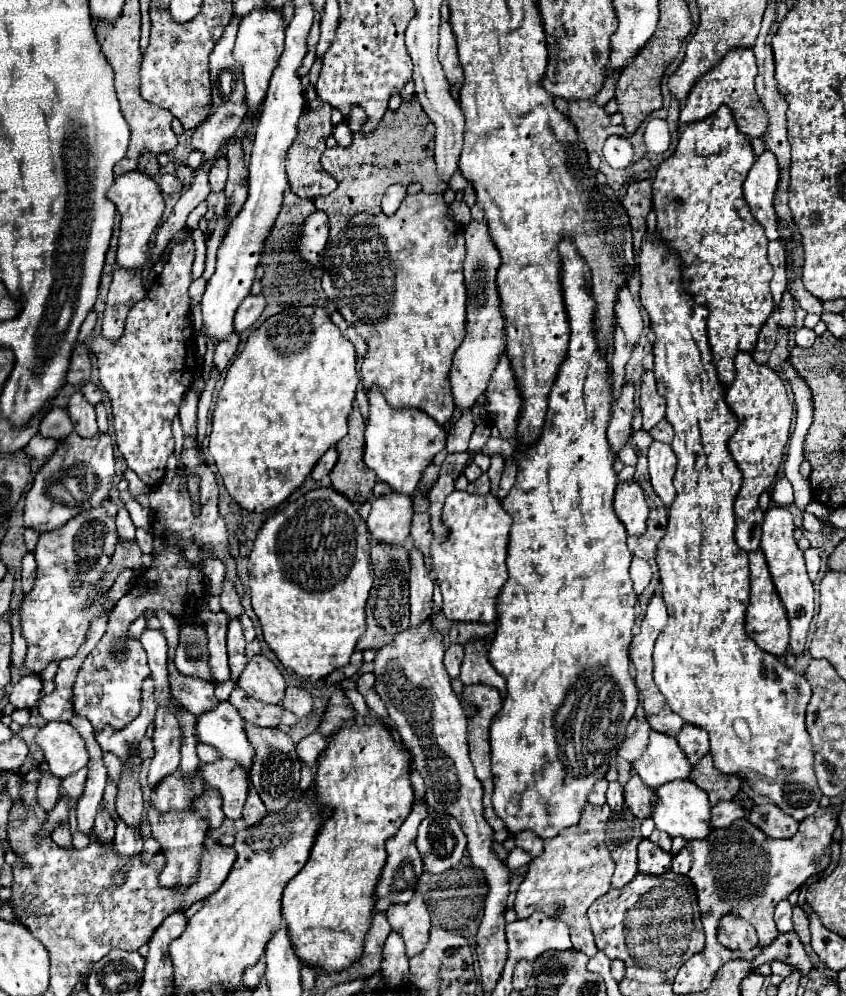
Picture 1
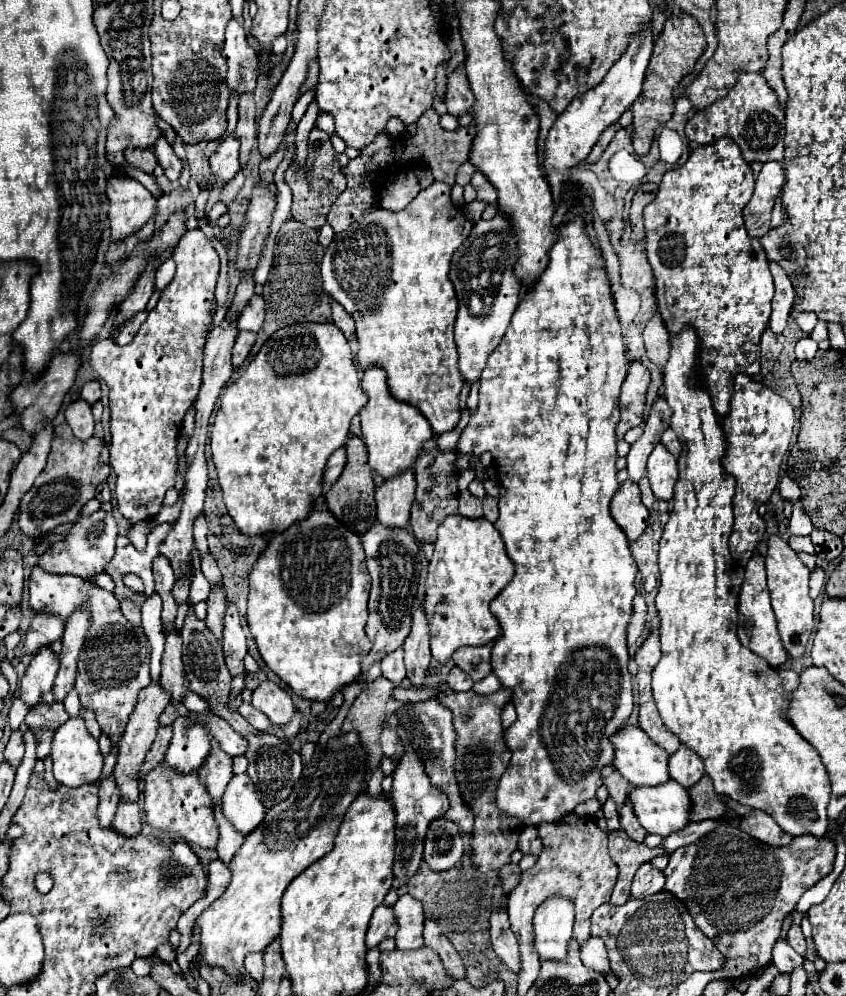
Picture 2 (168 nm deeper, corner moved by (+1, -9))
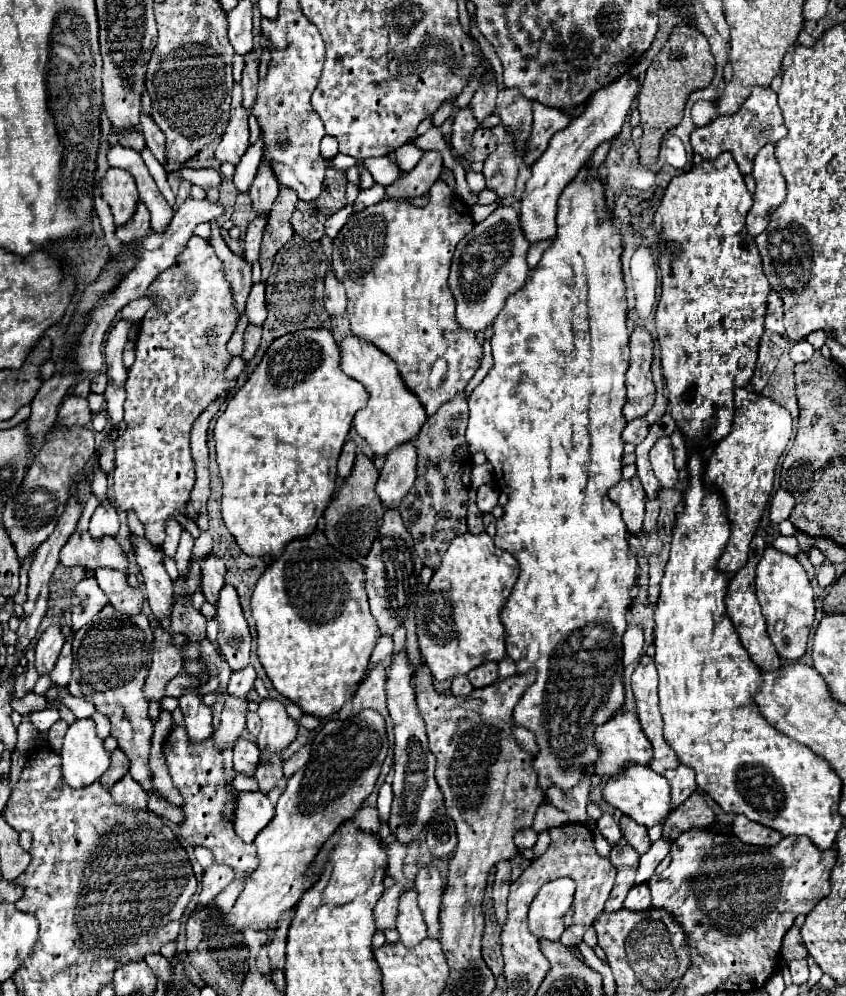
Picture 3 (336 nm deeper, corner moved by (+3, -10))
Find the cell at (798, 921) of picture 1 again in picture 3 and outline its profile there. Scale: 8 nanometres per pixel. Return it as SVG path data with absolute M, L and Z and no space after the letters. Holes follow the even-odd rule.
M793 925L785 937L783 937L783 945L781 945L781 955L785 961L793 961L793 959L805 959L807 957L807 947L801 939L799 929Z

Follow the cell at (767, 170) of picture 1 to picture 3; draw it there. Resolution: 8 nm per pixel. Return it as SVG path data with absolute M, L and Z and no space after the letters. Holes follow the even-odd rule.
M765 145L757 157L753 167L753 177L757 183L757 191L753 195L755 203L747 213L747 233L751 237L761 235L771 219L771 213L783 203L785 199L785 179L775 159L775 145Z

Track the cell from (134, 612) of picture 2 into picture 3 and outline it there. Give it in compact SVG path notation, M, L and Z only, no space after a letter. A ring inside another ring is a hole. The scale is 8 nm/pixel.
M97 569L95 571L97 583L107 595L109 605L123 615L137 615L141 611L141 605L145 603L145 597L141 589L133 589L127 583L127 576L120 571L109 569Z

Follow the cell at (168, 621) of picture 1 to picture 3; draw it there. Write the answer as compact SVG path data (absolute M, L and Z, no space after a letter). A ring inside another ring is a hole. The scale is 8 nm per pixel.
M73 533L61 549L61 563L67 567L85 567L95 571L97 567L111 567L115 571L127 573L129 561L121 545L115 539L105 537L101 543L93 541L89 533Z

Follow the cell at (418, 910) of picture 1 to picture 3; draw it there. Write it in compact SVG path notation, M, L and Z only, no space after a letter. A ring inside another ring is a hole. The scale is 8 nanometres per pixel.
M407 889L399 897L399 915L397 915L397 931L399 941L405 947L415 947L427 937L427 927L417 907L417 891Z

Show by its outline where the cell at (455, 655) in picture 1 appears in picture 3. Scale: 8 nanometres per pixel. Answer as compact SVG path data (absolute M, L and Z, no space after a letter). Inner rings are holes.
M457 675L455 679L453 679L453 683L451 683L451 693L455 695L455 697L465 697L465 695L469 695L473 691L473 685L469 683L469 679L465 677L465 675Z

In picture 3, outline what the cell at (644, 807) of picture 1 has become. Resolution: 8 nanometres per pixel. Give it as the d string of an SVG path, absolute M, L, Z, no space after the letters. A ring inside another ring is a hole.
M623 815L619 819L619 825L623 831L623 841L627 841L635 851L645 853L651 847L651 841L649 841L645 827L641 827L639 823L633 823L633 819L629 819L627 815Z

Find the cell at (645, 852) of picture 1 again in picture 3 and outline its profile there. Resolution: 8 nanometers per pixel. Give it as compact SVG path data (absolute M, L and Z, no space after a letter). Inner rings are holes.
M639 883L633 885L633 889L629 891L627 899L625 899L625 907L629 911L645 911L651 907L651 899L649 899L649 885L647 883Z

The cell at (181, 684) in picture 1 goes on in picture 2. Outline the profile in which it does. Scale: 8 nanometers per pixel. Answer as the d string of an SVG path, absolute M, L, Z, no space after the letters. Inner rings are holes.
M211 712L205 718L205 726L229 756L241 756L247 752L247 740L239 732L235 732L227 722L223 722L221 718L215 718Z

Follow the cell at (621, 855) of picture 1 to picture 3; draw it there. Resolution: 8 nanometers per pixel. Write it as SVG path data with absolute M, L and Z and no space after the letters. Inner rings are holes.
M617 843L611 847L609 859L617 867L617 879L615 879L615 887L609 895L609 899L605 903L607 913L623 909L623 901L625 901L629 889L633 887L637 863L639 863L639 853L633 851L633 847L629 847L627 843Z

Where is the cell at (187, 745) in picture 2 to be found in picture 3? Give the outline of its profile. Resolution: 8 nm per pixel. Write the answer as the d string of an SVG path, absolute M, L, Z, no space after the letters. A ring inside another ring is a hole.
M185 689L179 697L179 707L183 711L189 743L203 743L203 739L209 739L213 735L211 707L203 705L197 689Z

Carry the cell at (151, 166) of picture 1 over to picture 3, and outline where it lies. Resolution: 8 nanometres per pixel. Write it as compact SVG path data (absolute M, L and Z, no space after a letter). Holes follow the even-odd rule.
M123 131L119 135L119 143L123 147L129 147L129 149L137 151L137 153L141 153L145 149L145 139L143 139L143 135L139 131Z

